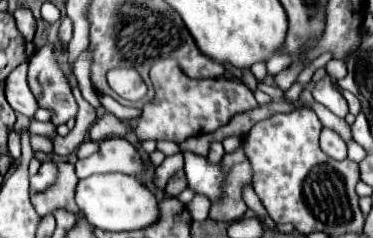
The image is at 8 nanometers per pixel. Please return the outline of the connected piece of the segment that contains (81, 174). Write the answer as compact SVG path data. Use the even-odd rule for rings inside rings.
M106 138L100 142L100 150L84 160L76 162L78 178L88 178L92 174L122 172L130 176L142 176L146 172L138 150L126 138Z

